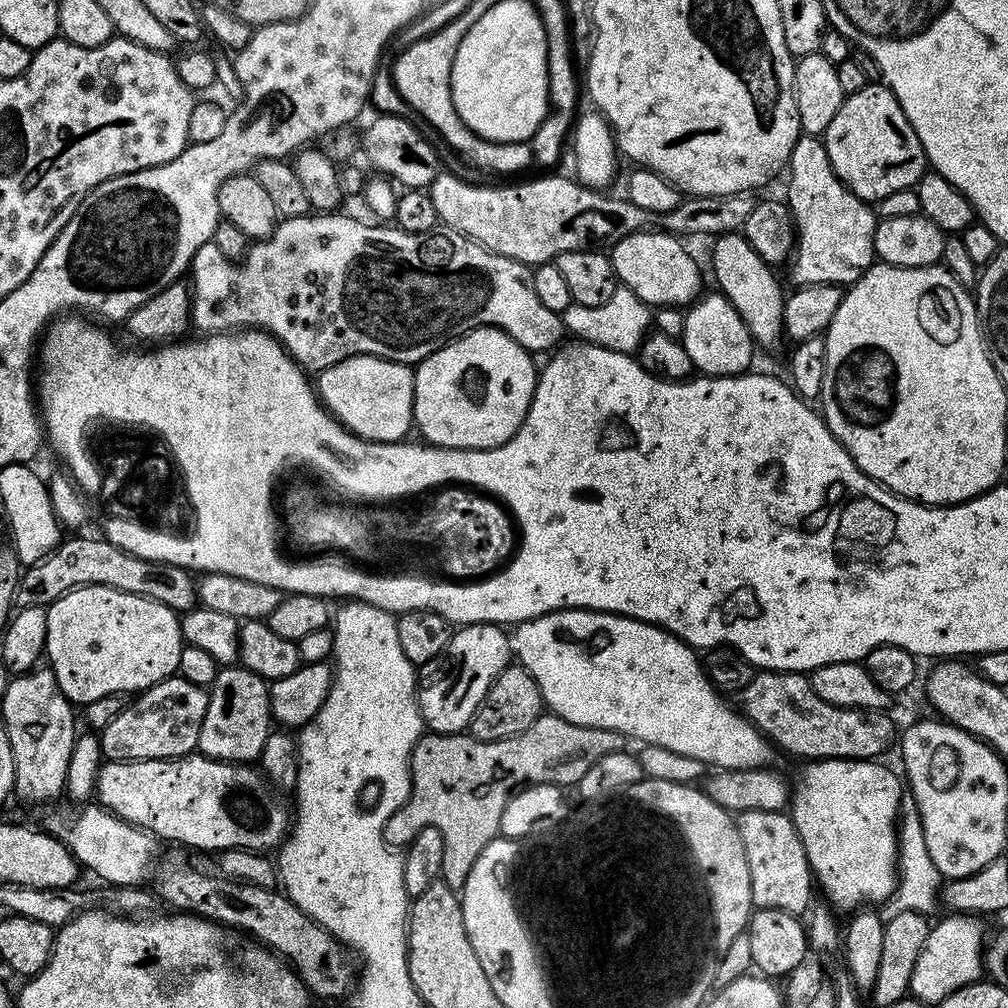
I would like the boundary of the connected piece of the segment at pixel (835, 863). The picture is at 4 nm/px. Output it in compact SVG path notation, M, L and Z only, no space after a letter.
M813 760L803 765L804 769L796 776L796 784L790 788L790 815L794 826L798 830L798 838L802 838L802 846L806 850L808 865L812 867L812 874L815 883L825 892L827 903L833 909L841 913L851 913L853 910L863 909L865 906L880 906L896 890L898 883L898 817L901 815L900 808L900 788L902 792L902 780L899 775L896 776L876 760Z

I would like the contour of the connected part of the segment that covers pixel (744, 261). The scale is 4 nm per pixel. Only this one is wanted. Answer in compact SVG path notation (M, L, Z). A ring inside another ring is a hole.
M728 232L725 236L715 237L713 258L710 272L716 275L716 284L719 295L728 299L738 310L742 322L750 330L753 341L764 348L772 348L779 342L784 331L784 301L786 288L780 285L780 280L775 276L773 265L765 262L750 246L750 242L740 232Z

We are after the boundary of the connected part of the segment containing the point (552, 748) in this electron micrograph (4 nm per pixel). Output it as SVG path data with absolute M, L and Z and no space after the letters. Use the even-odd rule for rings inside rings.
M541 714L526 730L501 740L476 740L471 734L459 732L433 732L420 737L412 751L412 789L408 801L384 823L384 840L388 847L400 850L425 828L434 826L442 830L444 857L440 871L443 883L454 890L463 889L466 878L482 850L500 836L502 810L506 802L521 786L533 784L579 785L582 774L611 752L623 752L626 748L625 737L614 730L587 728L566 722L555 714Z

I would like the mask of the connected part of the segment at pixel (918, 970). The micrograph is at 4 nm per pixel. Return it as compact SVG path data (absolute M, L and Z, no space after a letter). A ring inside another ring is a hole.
M948 914L945 920L940 920L937 924L935 921L929 927L926 946L922 946L922 954L918 954L918 962L914 962L914 974L910 974L908 991L915 999L921 1000L925 1006L939 1006L959 988L965 988L967 984L975 984L981 979L986 935L984 936L984 924L980 920L983 919L976 914Z

